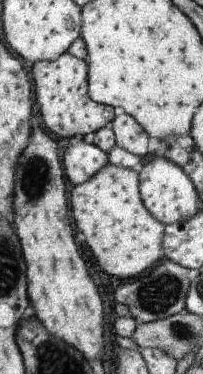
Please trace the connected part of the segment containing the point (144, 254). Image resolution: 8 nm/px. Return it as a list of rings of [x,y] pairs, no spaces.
[[[108,163],[89,181],[75,186],[69,198],[75,228],[85,236],[85,244],[107,274],[133,279],[165,258],[163,244],[166,225],[158,222],[145,209],[139,174],[135,170]]]

